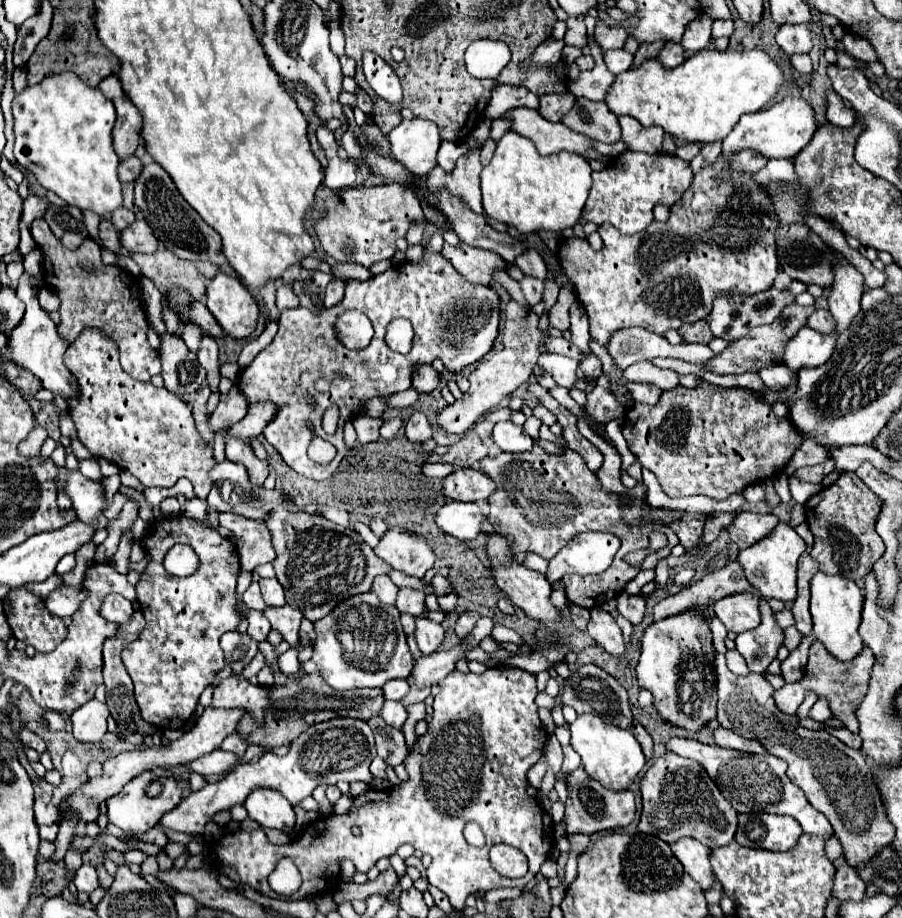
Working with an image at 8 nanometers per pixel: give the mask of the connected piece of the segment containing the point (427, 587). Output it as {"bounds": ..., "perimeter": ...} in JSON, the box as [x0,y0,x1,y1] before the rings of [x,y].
{"bounds":[389,570,435,596],"perimeter":[[[391,570],[389,572],[389,576],[391,576],[391,580],[399,586],[399,588],[421,588],[423,592],[425,592],[425,596],[429,596],[429,594],[435,594],[435,588],[433,588],[433,584],[427,584],[425,580],[419,580],[419,578],[411,578],[411,576],[407,576],[407,574],[403,574],[403,572],[397,572],[397,570]]]}

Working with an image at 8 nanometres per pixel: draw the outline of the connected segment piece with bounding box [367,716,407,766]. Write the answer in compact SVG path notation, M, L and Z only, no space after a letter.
M373 716L367 720L369 728L375 734L375 748L377 754L391 766L403 764L405 756L407 756L407 744L405 744L405 736L401 730L395 730L391 726L387 726L383 722L381 716Z

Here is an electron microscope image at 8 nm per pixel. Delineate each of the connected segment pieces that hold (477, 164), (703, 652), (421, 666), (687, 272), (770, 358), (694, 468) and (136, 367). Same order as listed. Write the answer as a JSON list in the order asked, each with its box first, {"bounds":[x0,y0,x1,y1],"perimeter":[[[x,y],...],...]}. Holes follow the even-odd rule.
[{"bounds":[425,136,485,214],"perimeter":[[[471,136],[469,138],[469,152],[459,158],[459,162],[455,164],[455,170],[451,174],[447,174],[441,168],[433,168],[425,176],[425,182],[431,192],[445,188],[453,196],[461,198],[473,212],[485,214],[483,204],[481,204],[481,190],[479,190],[481,168],[483,166],[479,160],[479,150],[475,148],[475,140]]]},{"bounds":[637,604,717,730],"perimeter":[[[713,604],[695,606],[681,614],[663,618],[647,626],[641,638],[641,658],[637,664],[637,682],[655,698],[657,712],[685,730],[701,730],[717,714],[715,694],[715,650],[709,622],[715,616]]]},{"bounds":[403,642,469,706],"perimeter":[[[459,642],[447,650],[437,650],[433,654],[421,656],[413,670],[415,684],[411,686],[407,698],[403,698],[403,704],[409,706],[425,700],[431,694],[431,686],[443,680],[449,672],[453,672],[459,660],[467,660],[467,654],[469,654],[469,648],[463,642]]]},{"bounds":[557,158,779,346],"perimeter":[[[719,158],[715,164],[695,174],[689,190],[679,202],[671,206],[671,216],[667,222],[655,220],[643,232],[633,236],[621,234],[605,222],[598,226],[597,231],[601,238],[603,231],[610,236],[608,239],[602,238],[603,248],[599,252],[595,252],[585,238],[573,236],[561,242],[557,256],[563,270],[575,284],[577,300],[583,304],[589,316],[591,340],[607,346],[617,330],[641,326],[659,336],[665,336],[665,332],[671,328],[679,330],[683,324],[693,324],[707,318],[715,298],[731,296],[733,292],[757,294],[771,288],[779,272],[775,244],[777,226],[779,222],[775,222],[775,216],[771,210],[767,210],[767,194],[763,194],[763,186],[753,182],[753,174],[725,172],[725,160]]]},{"bounds":[701,304,813,374],"perimeter":[[[799,304],[785,306],[783,312],[771,324],[763,324],[763,326],[753,328],[747,336],[731,342],[721,354],[713,356],[711,360],[703,362],[701,366],[709,372],[715,372],[715,374],[745,374],[745,372],[759,372],[765,366],[783,364],[785,344],[805,326],[807,314],[811,314],[811,310],[813,310],[813,306],[799,306]]]},{"bounds":[625,382,803,500],"perimeter":[[[703,382],[693,390],[677,386],[673,390],[673,402],[657,402],[653,406],[635,404],[633,412],[625,414],[625,440],[641,466],[657,476],[667,496],[703,494],[713,500],[725,500],[753,482],[777,476],[801,446],[803,436],[791,426],[789,418],[777,418],[769,404],[757,400],[753,390],[719,388]]]},{"bounds":[31,218,161,380],"perimeter":[[[43,218],[33,220],[31,234],[33,234],[33,240],[37,242],[37,246],[43,252],[43,282],[47,286],[51,286],[59,294],[59,300],[61,300],[61,306],[59,306],[61,322],[57,324],[59,336],[71,344],[83,328],[101,328],[109,338],[115,338],[115,342],[119,344],[121,366],[129,376],[133,376],[137,380],[149,380],[151,376],[159,374],[161,372],[161,360],[159,360],[159,354],[151,348],[151,344],[147,340],[147,314],[145,314],[143,304],[141,304],[137,278],[133,278],[131,274],[127,274],[119,266],[103,264],[101,262],[101,248],[93,238],[87,238],[79,246],[79,250],[71,252],[51,234],[51,230],[49,230],[49,226],[47,226],[47,222]],[[83,264],[91,264],[95,270],[87,272],[87,270],[83,270]]]}]

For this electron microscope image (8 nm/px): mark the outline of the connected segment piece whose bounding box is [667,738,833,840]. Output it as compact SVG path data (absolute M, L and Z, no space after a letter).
M671 738L667 742L667 750L685 756L685 758L693 758L699 760L699 764L703 764L703 768L707 770L707 774L717 782L721 794L735 806L737 812L767 812L767 814L787 814L793 816L805 834L811 836L819 836L823 840L829 840L833 836L833 828L829 824L829 820L819 814L809 800L805 798L803 790L799 786L795 786L785 770L787 764L765 752L765 754L747 754L747 752L739 752L739 750L729 750L729 748L719 748L719 746L709 746L697 740L687 740L687 738Z

